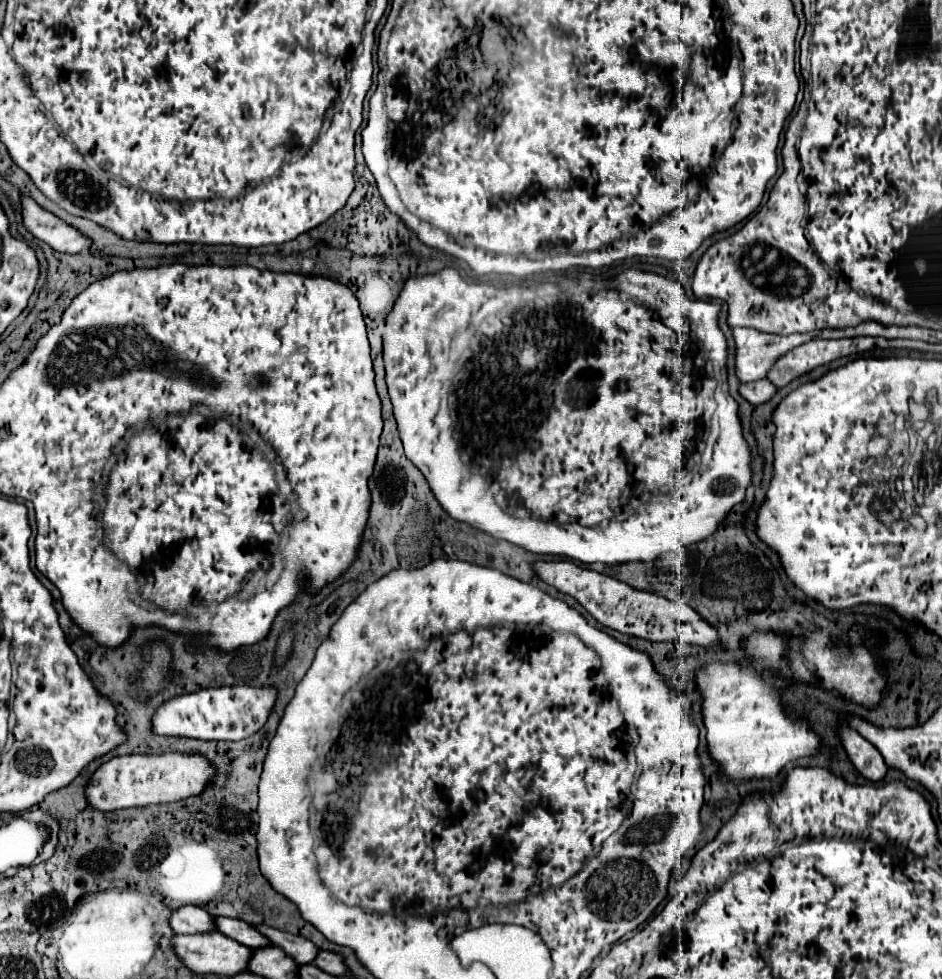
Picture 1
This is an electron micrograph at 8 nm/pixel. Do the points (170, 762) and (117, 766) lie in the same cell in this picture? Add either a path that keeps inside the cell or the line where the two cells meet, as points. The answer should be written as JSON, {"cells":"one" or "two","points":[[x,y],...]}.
{"cells":"one","points":[[143,762]]}

